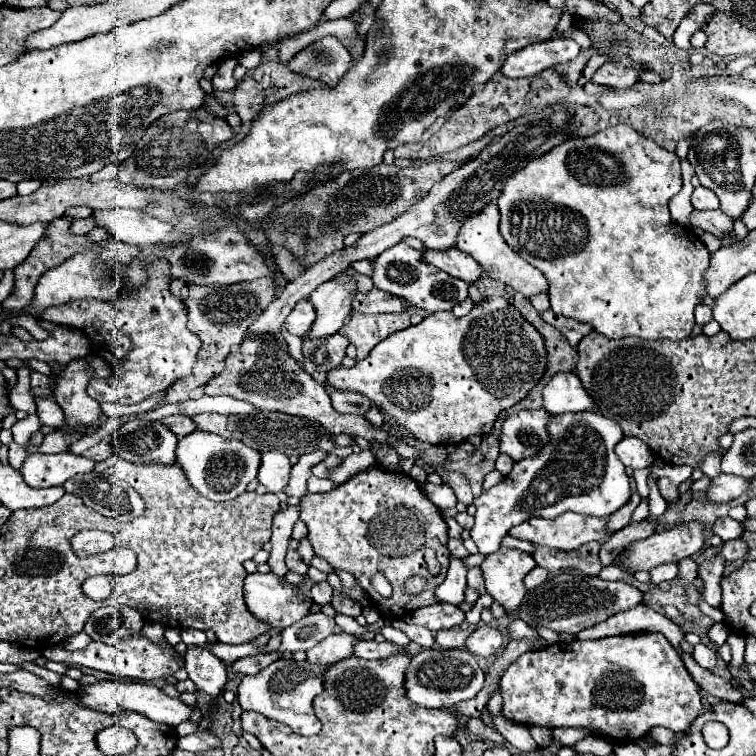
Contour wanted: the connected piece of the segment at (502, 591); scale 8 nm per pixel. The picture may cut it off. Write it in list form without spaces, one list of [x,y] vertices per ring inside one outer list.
[[[499,548],[491,556],[491,596],[505,606],[507,612],[515,610],[523,596],[525,586],[523,578],[529,570],[535,566],[531,562],[531,556],[521,550],[511,548]]]

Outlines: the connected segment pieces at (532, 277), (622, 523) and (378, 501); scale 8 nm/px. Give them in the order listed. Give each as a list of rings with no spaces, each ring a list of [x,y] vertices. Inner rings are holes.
[[[495,202],[487,204],[477,216],[471,216],[463,222],[457,236],[457,248],[471,254],[495,280],[511,286],[515,292],[521,292],[527,298],[547,294],[547,278],[543,278],[543,272],[535,270],[527,260],[523,260],[503,242],[503,236],[499,234],[499,208]]]
[[[635,492],[635,494],[631,496],[631,500],[629,500],[629,502],[627,502],[623,508],[619,508],[615,514],[611,514],[611,516],[609,516],[607,530],[611,530],[611,532],[617,532],[619,528],[625,528],[625,526],[631,522],[633,510],[639,506],[639,502],[641,502],[641,496]]]
[[[375,466],[369,468],[365,472],[359,472],[357,476],[353,476],[351,480],[347,480],[345,484],[341,484],[339,488],[325,492],[325,494],[305,494],[301,498],[301,520],[307,524],[309,528],[309,540],[313,544],[313,550],[319,558],[327,560],[331,564],[333,570],[345,570],[349,574],[355,576],[355,580],[359,582],[359,586],[371,596],[371,600],[375,602],[377,610],[381,612],[383,618],[401,618],[407,612],[411,614],[413,610],[421,608],[421,606],[431,606],[437,600],[435,596],[435,588],[445,580],[447,568],[449,568],[449,550],[447,550],[447,524],[441,516],[441,510],[423,494],[423,490],[419,488],[419,484],[409,478],[403,472],[385,472],[383,468]],[[425,548],[433,548],[435,556],[441,564],[441,574],[439,576],[431,576],[427,574],[427,564],[425,564]],[[375,572],[383,572],[387,576],[387,580],[393,586],[393,594],[389,598],[381,598],[373,588],[371,588],[371,576]],[[411,576],[421,576],[427,580],[427,586],[423,592],[413,594],[407,592],[405,582]]]

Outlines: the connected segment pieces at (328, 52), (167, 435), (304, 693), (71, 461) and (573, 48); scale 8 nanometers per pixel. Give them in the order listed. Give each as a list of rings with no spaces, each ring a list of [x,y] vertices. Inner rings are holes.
[[[323,36],[319,42],[305,46],[299,54],[295,54],[295,58],[291,58],[291,62],[287,62],[287,68],[291,72],[319,80],[329,88],[335,88],[339,84],[349,66],[349,50],[333,36]]]
[[[129,420],[111,440],[113,452],[135,464],[175,464],[177,436],[159,420]]]
[[[277,660],[263,668],[259,674],[253,676],[243,676],[239,690],[237,690],[237,700],[243,710],[253,710],[259,712],[271,720],[287,724],[295,734],[301,736],[313,736],[319,734],[321,722],[315,716],[313,710],[313,698],[321,694],[323,690],[323,674],[327,672],[329,666],[325,664],[313,664],[313,662],[295,662],[295,660]]]
[[[69,452],[31,454],[31,458],[23,462],[21,476],[25,484],[29,484],[31,488],[51,488],[51,486],[63,486],[75,474],[91,472],[93,466],[95,466],[93,460]]]
[[[553,38],[549,42],[531,44],[527,48],[521,48],[509,54],[501,68],[501,74],[507,78],[535,76],[547,68],[573,60],[575,56],[579,56],[579,52],[581,52],[581,46],[575,40]]]

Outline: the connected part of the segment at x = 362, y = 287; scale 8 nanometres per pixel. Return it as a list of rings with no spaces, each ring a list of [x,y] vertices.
[[[347,268],[347,270],[343,270],[343,274],[351,274],[353,278],[355,278],[355,282],[359,282],[359,292],[369,292],[371,288],[373,288],[373,282],[371,282],[371,278],[367,278],[367,276],[363,276],[363,274],[359,274],[355,268]]]

